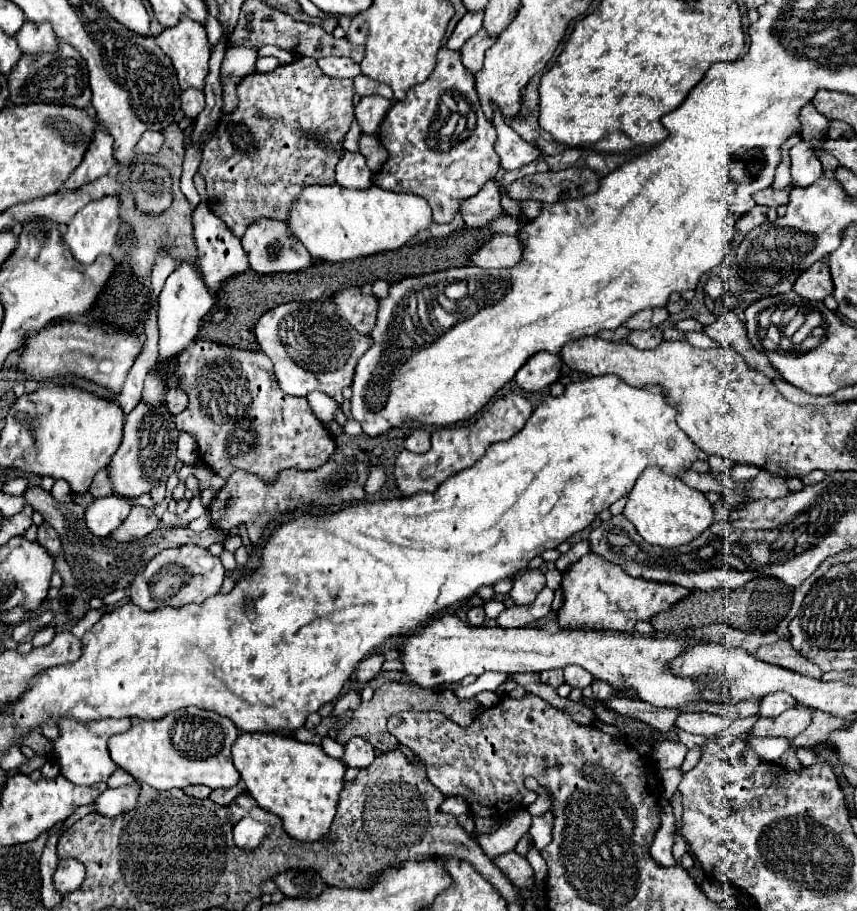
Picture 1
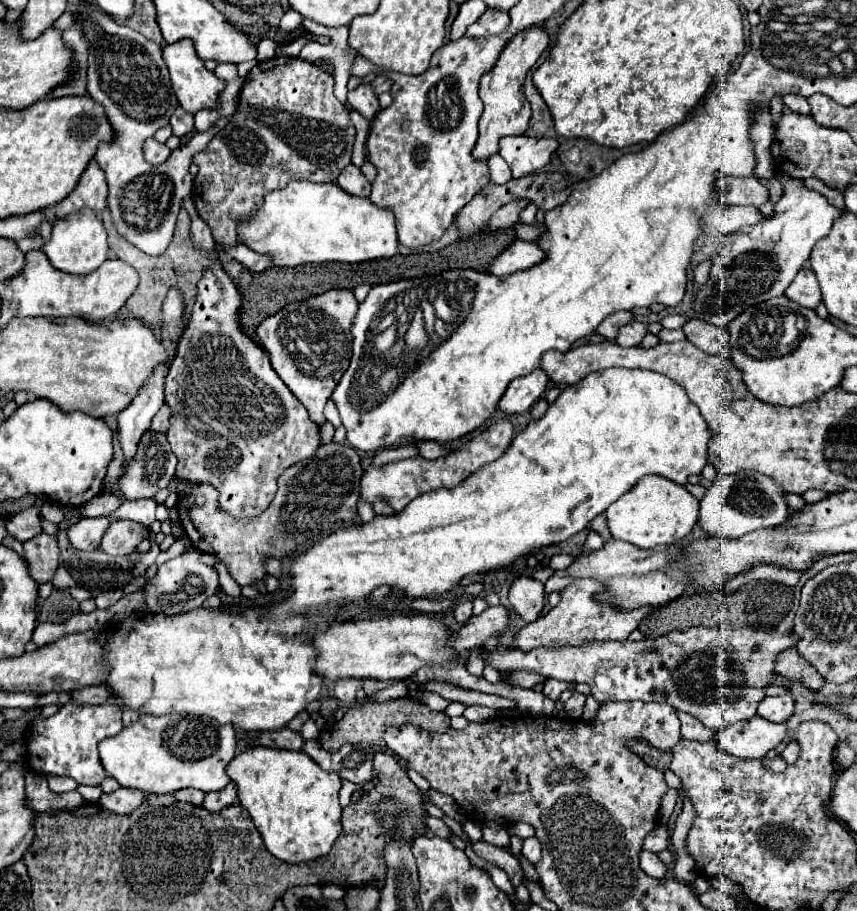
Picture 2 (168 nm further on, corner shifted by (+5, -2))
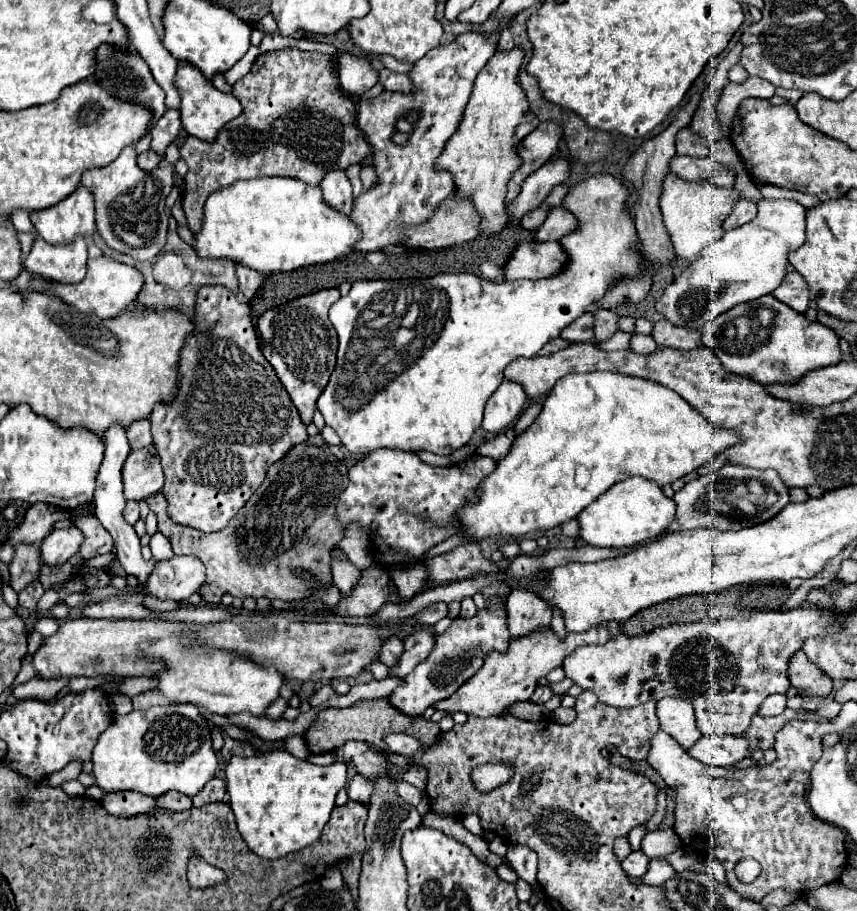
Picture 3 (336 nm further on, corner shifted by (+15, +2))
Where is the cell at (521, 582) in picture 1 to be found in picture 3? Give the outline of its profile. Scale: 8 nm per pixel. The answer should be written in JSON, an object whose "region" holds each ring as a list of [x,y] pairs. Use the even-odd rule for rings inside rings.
{"region":[[[512,589],[506,601],[508,609],[508,627],[514,639],[530,635],[538,629],[550,627],[552,609],[526,589]]]}

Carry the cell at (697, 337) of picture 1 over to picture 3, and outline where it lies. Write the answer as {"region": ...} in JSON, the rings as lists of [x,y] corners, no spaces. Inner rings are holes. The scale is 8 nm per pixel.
{"region":[[[632,335],[630,351],[638,355],[650,355],[656,351],[656,341],[650,335]]]}

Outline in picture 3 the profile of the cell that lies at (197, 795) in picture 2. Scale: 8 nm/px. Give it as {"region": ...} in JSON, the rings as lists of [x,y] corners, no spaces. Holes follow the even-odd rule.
{"region":[[[168,791],[168,793],[164,793],[162,797],[156,799],[156,805],[162,807],[162,809],[168,809],[168,811],[186,811],[186,809],[192,807],[192,799],[182,795],[182,793]]]}

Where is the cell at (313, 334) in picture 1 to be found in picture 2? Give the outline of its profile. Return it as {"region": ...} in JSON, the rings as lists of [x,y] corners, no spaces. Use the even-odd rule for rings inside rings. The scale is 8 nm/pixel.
{"region":[[[328,291],[302,301],[302,307],[284,307],[278,313],[264,319],[258,329],[258,341],[268,351],[270,361],[278,377],[296,395],[296,399],[308,409],[310,419],[322,425],[324,405],[332,397],[340,377],[350,365],[352,353],[352,333],[350,325],[354,313],[358,311],[358,301],[352,291]]]}

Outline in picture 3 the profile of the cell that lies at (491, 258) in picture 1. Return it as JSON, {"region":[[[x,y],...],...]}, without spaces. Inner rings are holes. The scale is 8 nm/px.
{"region":[[[556,241],[522,243],[504,267],[506,279],[548,279],[568,263],[568,253]]]}

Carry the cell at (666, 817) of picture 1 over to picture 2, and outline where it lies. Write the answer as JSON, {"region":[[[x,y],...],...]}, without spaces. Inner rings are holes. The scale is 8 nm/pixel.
{"region":[[[642,851],[640,853],[640,867],[642,867],[642,871],[646,873],[646,875],[650,875],[650,877],[666,877],[666,873],[668,873],[668,867],[660,861],[660,857],[656,855],[656,853],[652,853],[652,851]]]}

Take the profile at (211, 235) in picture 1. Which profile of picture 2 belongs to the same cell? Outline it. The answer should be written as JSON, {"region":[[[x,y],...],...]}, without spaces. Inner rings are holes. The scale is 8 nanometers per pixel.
{"region":[[[198,215],[192,217],[190,237],[194,249],[198,249],[198,253],[206,253],[212,263],[204,269],[204,275],[198,283],[198,295],[192,307],[188,329],[166,375],[166,403],[172,409],[170,429],[166,435],[174,455],[178,457],[178,479],[188,479],[192,483],[212,483],[220,493],[218,503],[222,509],[230,511],[234,517],[256,517],[274,499],[276,479],[282,475],[282,471],[312,457],[318,451],[318,425],[308,417],[306,407],[276,375],[262,347],[240,331],[240,293],[230,275],[222,269],[222,259],[226,253],[216,247],[210,227]]]}

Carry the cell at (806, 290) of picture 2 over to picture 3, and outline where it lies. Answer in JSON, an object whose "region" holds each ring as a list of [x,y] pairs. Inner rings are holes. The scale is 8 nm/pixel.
{"region":[[[790,271],[786,273],[782,285],[774,291],[774,297],[782,303],[786,303],[788,307],[792,307],[798,313],[804,313],[810,305],[810,297],[808,297],[808,285],[806,281],[800,277],[800,273]]]}

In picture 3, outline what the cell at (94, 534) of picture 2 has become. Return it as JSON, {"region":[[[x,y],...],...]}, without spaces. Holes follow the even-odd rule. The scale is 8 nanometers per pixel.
{"region":[[[76,527],[68,529],[54,529],[42,543],[40,543],[40,559],[48,567],[62,567],[82,545],[84,537]]]}

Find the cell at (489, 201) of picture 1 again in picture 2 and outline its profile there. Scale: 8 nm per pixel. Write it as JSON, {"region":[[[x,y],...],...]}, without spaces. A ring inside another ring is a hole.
{"region":[[[512,201],[508,205],[504,205],[502,209],[498,209],[494,213],[494,217],[490,217],[486,229],[508,229],[512,225],[518,223],[518,213],[522,211],[522,207],[526,205],[528,201]]]}

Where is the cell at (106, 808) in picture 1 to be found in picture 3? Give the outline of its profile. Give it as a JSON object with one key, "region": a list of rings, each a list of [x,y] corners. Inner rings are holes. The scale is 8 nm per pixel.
{"region":[[[124,791],[124,793],[106,793],[102,805],[114,817],[138,817],[148,815],[156,807],[156,801],[152,797],[144,797],[142,793]]]}

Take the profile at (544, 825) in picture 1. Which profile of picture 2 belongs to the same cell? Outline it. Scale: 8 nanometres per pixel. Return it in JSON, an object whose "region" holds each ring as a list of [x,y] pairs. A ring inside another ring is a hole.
{"region":[[[530,837],[530,839],[524,839],[524,847],[522,847],[522,855],[530,861],[530,863],[536,863],[538,857],[540,857],[540,841],[538,837]]]}

